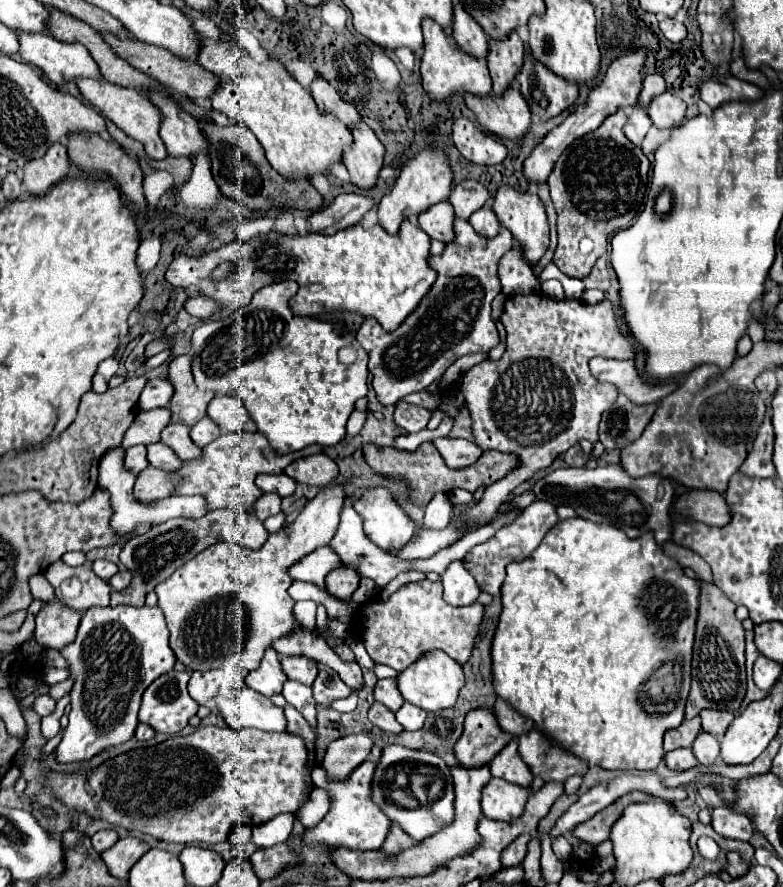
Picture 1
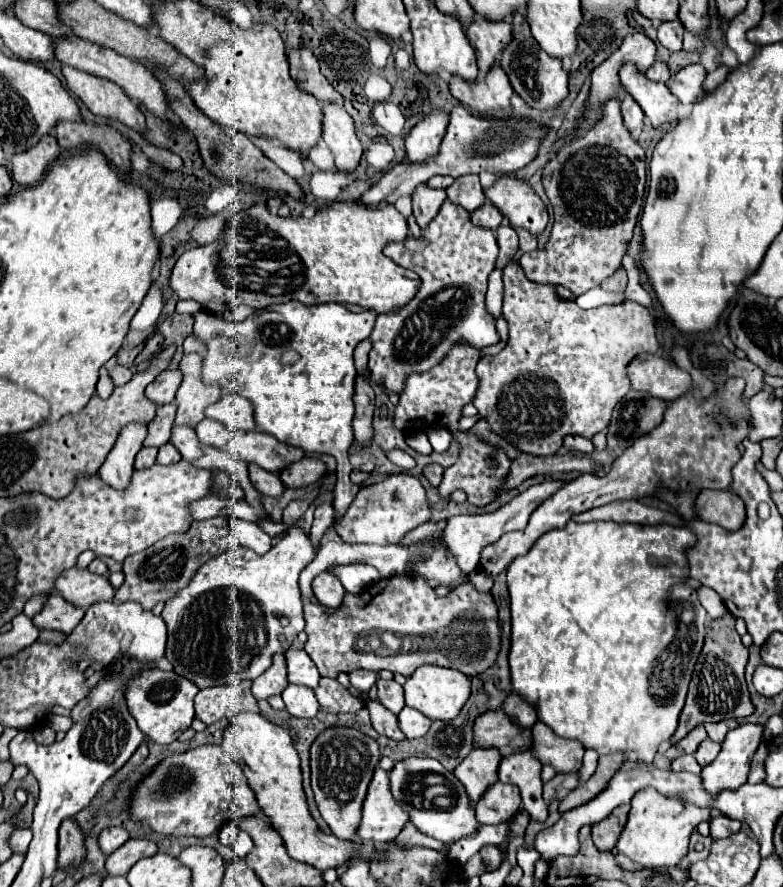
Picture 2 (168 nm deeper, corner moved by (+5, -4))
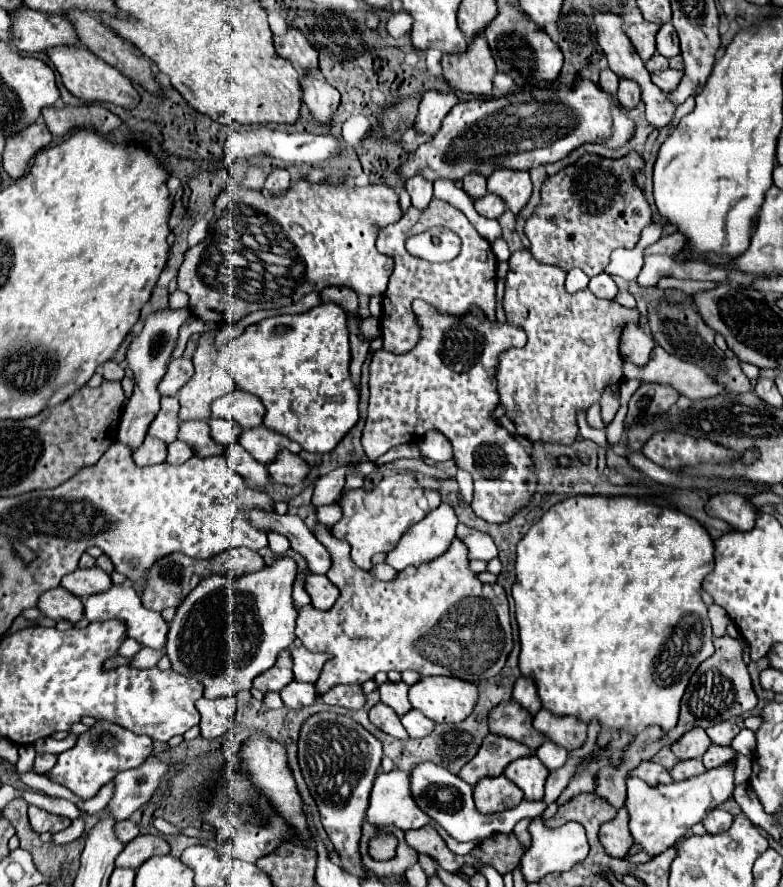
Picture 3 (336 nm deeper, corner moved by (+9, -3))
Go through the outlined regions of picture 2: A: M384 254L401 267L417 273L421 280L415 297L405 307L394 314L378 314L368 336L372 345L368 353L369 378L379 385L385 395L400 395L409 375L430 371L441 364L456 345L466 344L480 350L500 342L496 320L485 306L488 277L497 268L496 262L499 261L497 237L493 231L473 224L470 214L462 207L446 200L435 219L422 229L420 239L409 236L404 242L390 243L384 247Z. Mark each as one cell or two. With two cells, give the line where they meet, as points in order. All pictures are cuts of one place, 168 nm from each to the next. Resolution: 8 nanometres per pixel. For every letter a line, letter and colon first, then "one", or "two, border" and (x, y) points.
A: one

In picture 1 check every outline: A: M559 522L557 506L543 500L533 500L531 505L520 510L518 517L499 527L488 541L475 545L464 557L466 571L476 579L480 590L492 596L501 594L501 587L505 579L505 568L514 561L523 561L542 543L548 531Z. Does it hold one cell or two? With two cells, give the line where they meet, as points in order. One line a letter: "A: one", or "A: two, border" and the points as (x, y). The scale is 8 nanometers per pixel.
A: one

